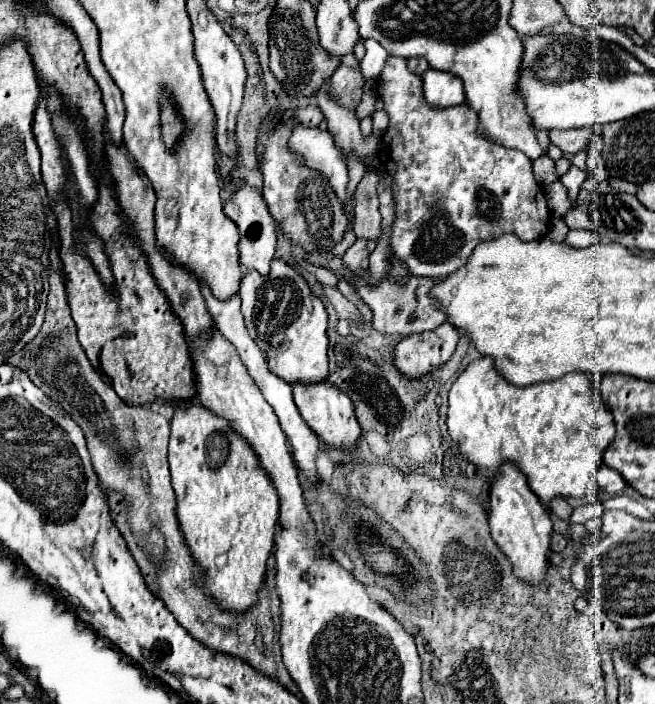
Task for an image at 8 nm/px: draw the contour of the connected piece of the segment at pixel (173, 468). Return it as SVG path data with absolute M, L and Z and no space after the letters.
M174 405L174 417L170 421L168 463L170 463L170 473L172 473L172 487L174 487L176 499L178 499L176 515L178 515L178 521L180 521L180 529L184 533L184 539L186 539L188 547L192 549L194 559L206 569L206 589L208 589L208 593L212 597L216 597L224 609L230 609L230 611L248 609L256 601L258 587L260 587L260 583L264 579L264 573L266 573L266 561L268 561L268 557L272 553L272 547L274 547L274 533L276 533L276 521L278 521L278 493L276 493L276 487L272 485L272 481L268 481L268 473L264 473L264 469L260 469L260 461L256 461L256 455L252 453L252 449L248 449L248 443L244 441L244 437L240 437L240 433L232 433L232 429L228 429L228 421L224 421L224 417L216 417L216 413L212 413L210 409L204 409L202 405L188 405L188 407Z

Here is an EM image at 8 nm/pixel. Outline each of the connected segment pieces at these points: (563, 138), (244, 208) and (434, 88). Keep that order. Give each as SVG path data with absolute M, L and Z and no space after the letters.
M554 129L550 131L550 141L562 149L564 155L578 153L588 147L588 131L586 129Z
M242 179L238 191L232 193L230 199L224 203L224 215L228 219L232 219L236 223L236 227L240 229L238 249L240 249L240 263L242 263L242 267L244 269L256 269L258 273L268 275L270 261L272 261L274 249L276 249L276 223L270 217L270 213L266 209L266 203L262 201L262 197L256 191L256 187L248 185Z
M428 69L422 75L422 89L424 89L424 101L436 109L448 109L466 103L462 81L452 73L440 73Z

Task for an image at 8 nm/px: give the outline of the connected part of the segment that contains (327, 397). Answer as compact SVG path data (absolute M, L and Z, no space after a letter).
M318 381L318 383L292 383L292 391L294 391L294 403L302 419L322 441L340 449L356 447L356 441L362 431L354 415L354 405L342 389L336 389L336 385L332 385L330 381Z

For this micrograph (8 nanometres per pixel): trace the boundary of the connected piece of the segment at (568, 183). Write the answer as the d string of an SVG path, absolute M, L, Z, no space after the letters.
M574 165L560 177L562 185L564 185L568 191L580 191L580 185L584 183L584 179L586 179L586 173L580 171L580 169L574 167Z

